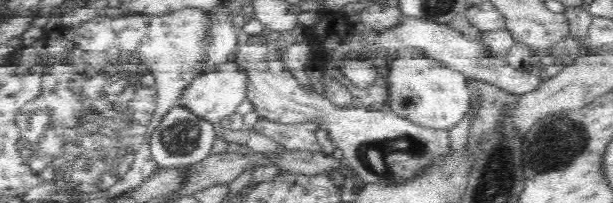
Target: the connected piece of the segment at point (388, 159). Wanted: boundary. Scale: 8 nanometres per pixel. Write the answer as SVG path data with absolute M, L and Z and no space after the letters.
M236 43L227 60L246 77L244 96L251 102L252 110L260 119L266 118L276 124L293 126L313 121L322 129L328 129L334 144L342 150L344 159L363 184L392 187L410 184L440 166L447 156L447 130L419 126L392 110L370 111L360 106L338 108L323 95L313 91L306 93L292 73L285 68L278 52L266 44Z

